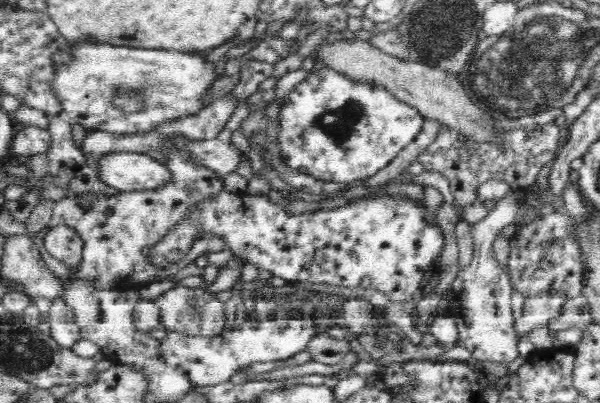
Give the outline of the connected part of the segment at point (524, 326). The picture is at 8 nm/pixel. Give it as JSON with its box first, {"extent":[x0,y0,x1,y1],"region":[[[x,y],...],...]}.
{"extent":[513,294,564,342],"region":[[[540,294],[526,300],[513,324],[518,342],[527,341],[534,330],[554,321],[561,314],[563,304],[564,300],[555,294]]]}

